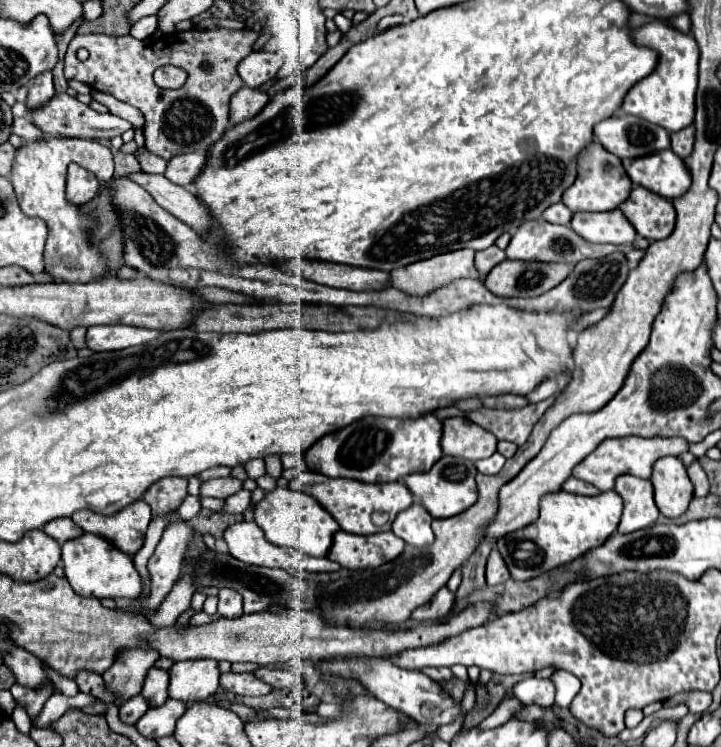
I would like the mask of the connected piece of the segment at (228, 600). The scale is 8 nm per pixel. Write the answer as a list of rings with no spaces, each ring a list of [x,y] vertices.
[[[220,590],[218,594],[220,602],[218,602],[218,614],[226,616],[226,618],[236,618],[236,616],[242,616],[244,610],[242,610],[242,598],[236,590]]]

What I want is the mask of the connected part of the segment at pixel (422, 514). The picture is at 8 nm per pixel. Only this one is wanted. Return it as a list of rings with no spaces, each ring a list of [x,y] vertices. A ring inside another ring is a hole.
[[[414,502],[408,510],[400,512],[392,524],[392,532],[400,536],[406,544],[412,546],[428,546],[434,542],[432,534],[432,516],[424,506]]]

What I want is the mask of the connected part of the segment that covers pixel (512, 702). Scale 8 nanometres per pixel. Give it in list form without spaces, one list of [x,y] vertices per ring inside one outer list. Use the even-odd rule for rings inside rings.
[[[516,698],[502,700],[502,704],[500,704],[486,720],[482,720],[476,728],[478,728],[478,730],[492,730],[492,728],[502,726],[504,722],[508,722],[508,720],[512,718],[512,714],[518,710],[518,706],[520,706],[520,702],[518,702]]]

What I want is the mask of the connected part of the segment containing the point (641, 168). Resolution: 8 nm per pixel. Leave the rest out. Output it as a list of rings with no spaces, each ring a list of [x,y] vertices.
[[[662,150],[644,158],[626,158],[622,164],[634,184],[648,188],[662,198],[674,200],[690,188],[688,168],[672,150]]]

